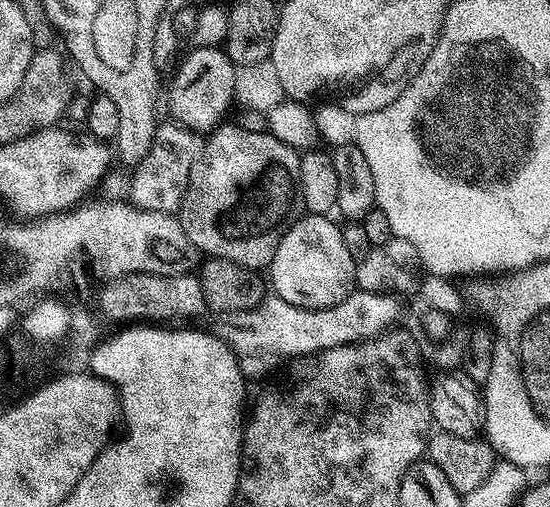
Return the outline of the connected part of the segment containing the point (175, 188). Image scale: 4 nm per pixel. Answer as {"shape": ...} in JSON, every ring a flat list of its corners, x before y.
{"shape":[[172,119,162,120,155,131,151,151,145,156,144,161,140,162,141,174,132,182,132,204,138,209,176,214,189,186,191,167,199,159,205,143,206,138,198,130,178,125]]}

